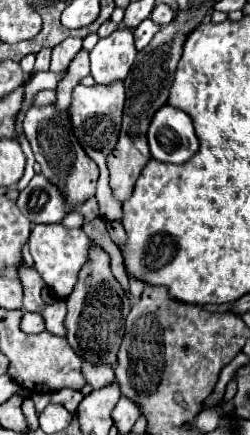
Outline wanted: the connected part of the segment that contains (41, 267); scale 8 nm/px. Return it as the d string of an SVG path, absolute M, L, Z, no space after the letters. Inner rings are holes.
M37 224L31 230L29 238L29 250L35 262L37 272L45 280L49 288L53 288L57 298L67 298L77 282L77 274L87 260L87 248L89 248L89 238L85 236L83 230L69 230L61 224Z

